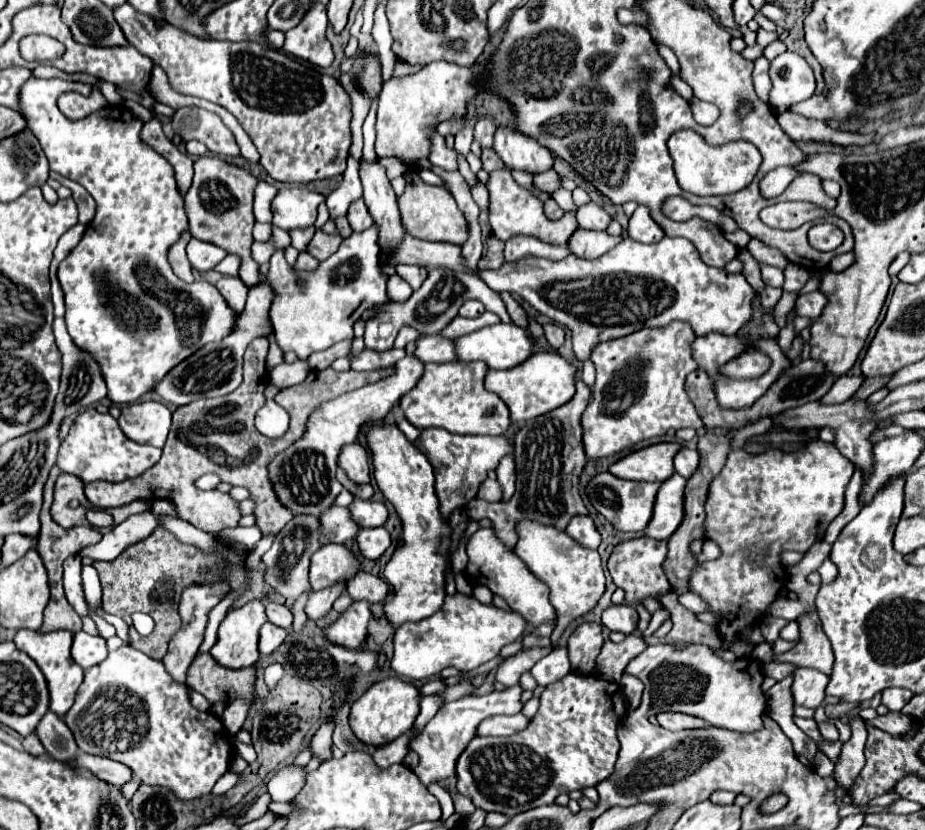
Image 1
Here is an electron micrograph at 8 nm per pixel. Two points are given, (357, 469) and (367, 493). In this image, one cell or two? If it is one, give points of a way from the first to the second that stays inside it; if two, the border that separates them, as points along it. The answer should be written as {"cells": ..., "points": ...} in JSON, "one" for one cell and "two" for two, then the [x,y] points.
{"cells":"two","points":[[338,465],[343,469],[343,472],[347,473],[347,476],[352,481],[354,481],[354,483],[370,484]]}

